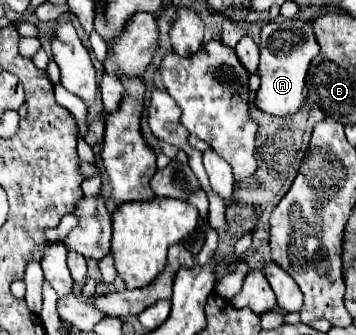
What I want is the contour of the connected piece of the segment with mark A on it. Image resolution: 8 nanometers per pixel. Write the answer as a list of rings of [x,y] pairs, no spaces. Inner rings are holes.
[[[288,18],[278,22],[268,22],[262,26],[260,34],[260,66],[258,74],[262,84],[256,92],[256,106],[272,116],[286,116],[300,110],[304,104],[304,80],[312,58],[318,56],[320,46],[316,44],[314,28],[310,20]]]

